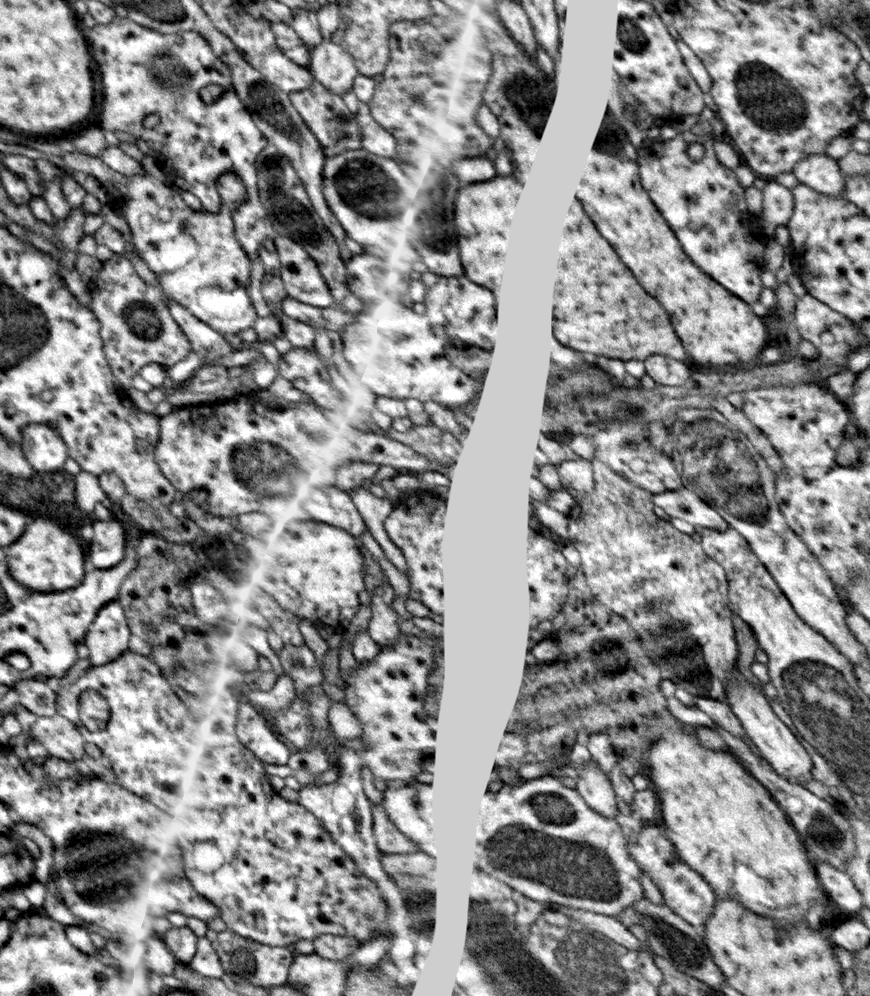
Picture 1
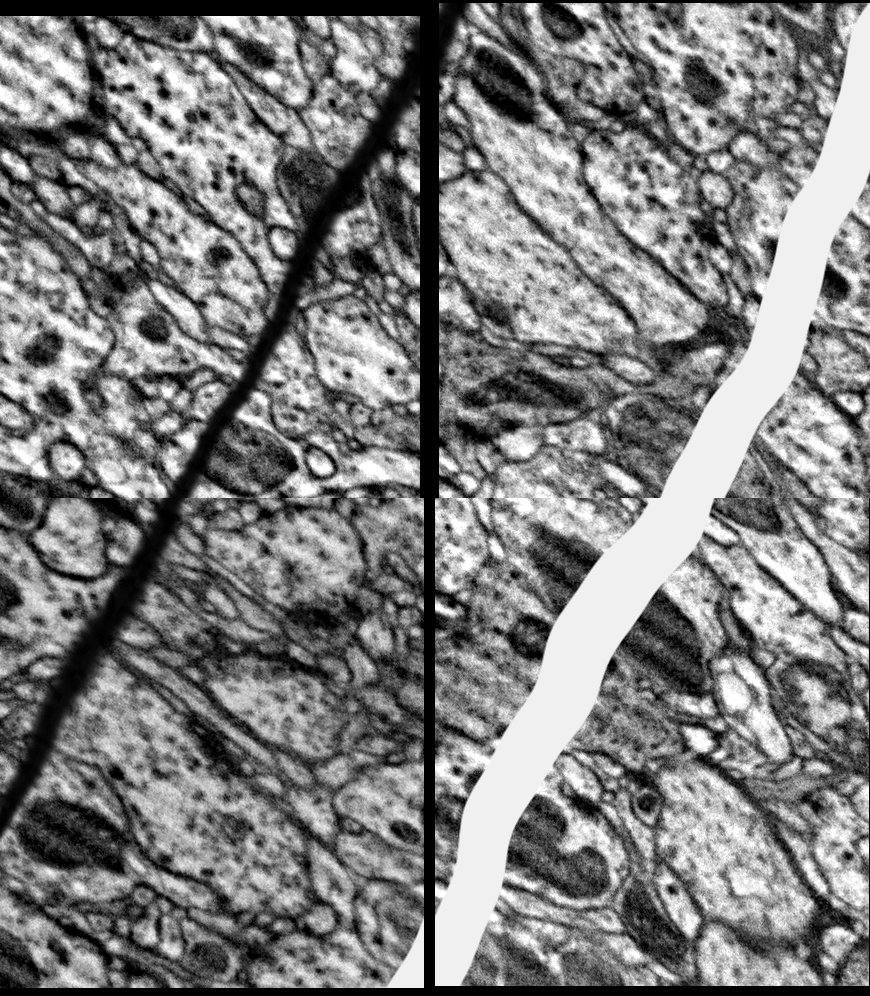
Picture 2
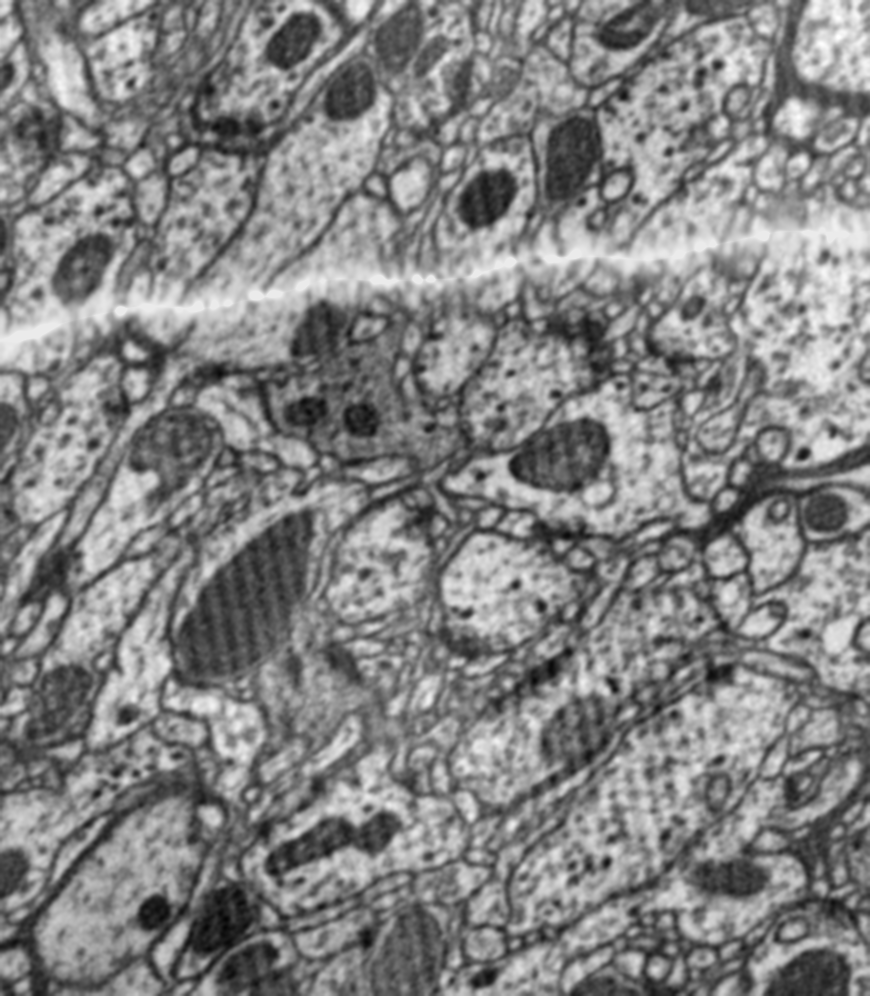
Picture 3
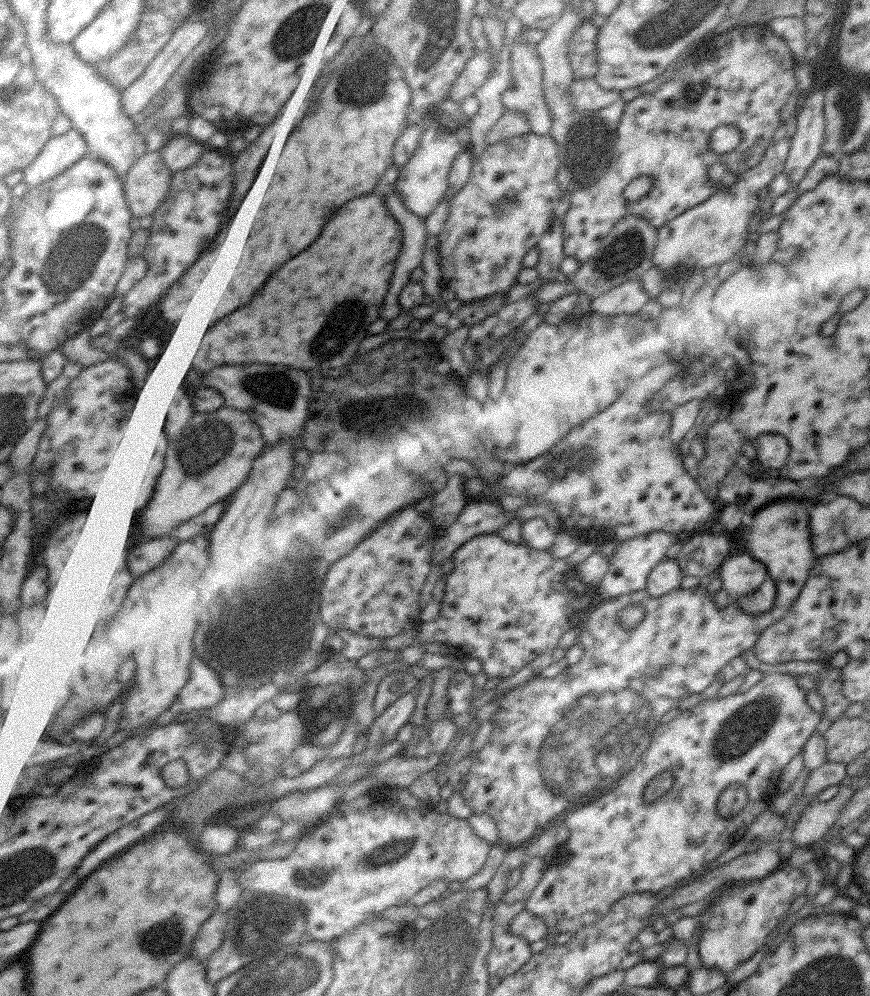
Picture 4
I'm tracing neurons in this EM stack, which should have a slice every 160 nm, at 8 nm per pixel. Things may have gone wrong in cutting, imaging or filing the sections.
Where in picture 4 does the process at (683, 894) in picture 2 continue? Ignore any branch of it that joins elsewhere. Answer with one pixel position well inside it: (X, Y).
(188, 990)

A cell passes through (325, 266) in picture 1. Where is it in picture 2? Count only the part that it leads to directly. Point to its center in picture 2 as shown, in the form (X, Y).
(314, 190)

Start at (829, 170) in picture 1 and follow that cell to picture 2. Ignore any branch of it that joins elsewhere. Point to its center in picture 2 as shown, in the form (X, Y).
(747, 146)

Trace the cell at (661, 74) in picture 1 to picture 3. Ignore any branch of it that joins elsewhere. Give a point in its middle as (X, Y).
(279, 42)

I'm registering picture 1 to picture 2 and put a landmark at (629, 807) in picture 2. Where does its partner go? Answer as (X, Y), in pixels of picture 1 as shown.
(634, 806)

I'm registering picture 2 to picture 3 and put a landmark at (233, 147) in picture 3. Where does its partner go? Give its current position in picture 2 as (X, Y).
(614, 131)

